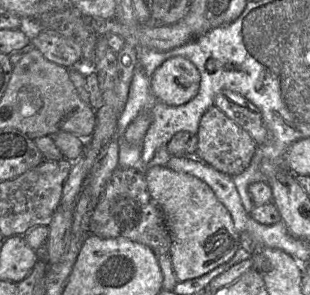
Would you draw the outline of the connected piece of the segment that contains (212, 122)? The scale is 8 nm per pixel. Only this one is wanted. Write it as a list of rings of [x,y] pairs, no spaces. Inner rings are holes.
[[[216,106],[209,108],[201,118],[196,156],[213,169],[235,177],[249,165],[257,149],[257,145],[247,131],[228,118]]]

